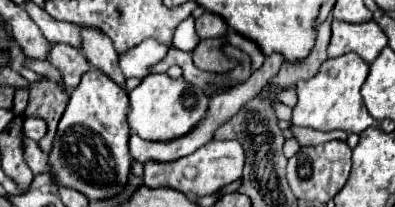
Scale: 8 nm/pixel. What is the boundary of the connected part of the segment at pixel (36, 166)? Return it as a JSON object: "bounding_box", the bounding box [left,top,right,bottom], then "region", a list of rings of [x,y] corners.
{"bounding_box":[24,138,48,175],"region":[[[26,138],[24,140],[24,157],[34,175],[48,172],[48,156],[38,145],[38,142]]]}

